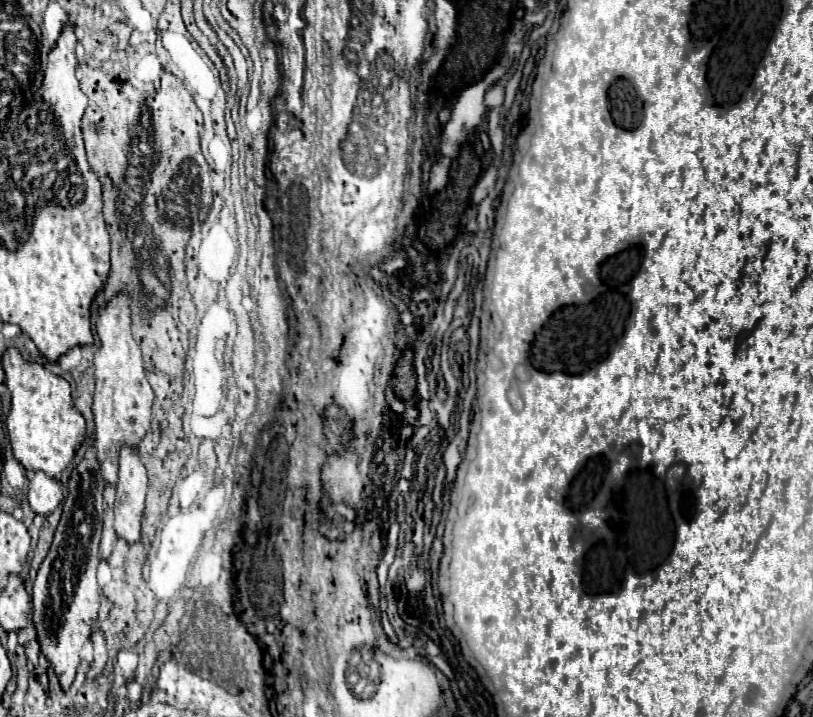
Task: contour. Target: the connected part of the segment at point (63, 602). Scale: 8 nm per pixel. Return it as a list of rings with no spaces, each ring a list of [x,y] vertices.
[[[86,456],[72,472],[72,478],[68,482],[68,496],[62,506],[64,512],[56,528],[54,542],[34,580],[32,620],[38,632],[40,648],[58,674],[62,690],[66,690],[76,676],[80,650],[90,640],[104,598],[102,588],[96,580],[96,568],[100,562],[98,544],[102,532],[102,490],[104,478],[100,472],[100,464],[98,460],[90,460]]]

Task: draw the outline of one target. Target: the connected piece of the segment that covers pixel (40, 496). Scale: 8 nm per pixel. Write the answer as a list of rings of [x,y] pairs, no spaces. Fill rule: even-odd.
[[[38,470],[34,474],[34,478],[30,480],[30,486],[28,486],[30,508],[36,514],[48,516],[62,502],[62,498],[64,498],[64,494],[62,494],[62,488],[60,488],[58,480],[50,478],[42,470]]]

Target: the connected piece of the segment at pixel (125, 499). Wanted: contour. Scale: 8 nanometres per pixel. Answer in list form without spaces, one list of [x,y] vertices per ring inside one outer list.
[[[124,446],[120,452],[120,470],[116,482],[114,530],[126,542],[140,538],[140,520],[148,492],[148,474],[136,448]]]

